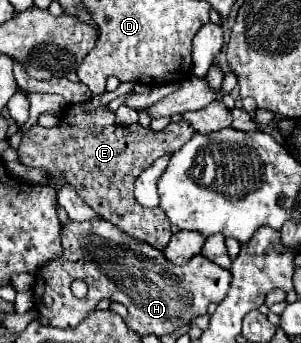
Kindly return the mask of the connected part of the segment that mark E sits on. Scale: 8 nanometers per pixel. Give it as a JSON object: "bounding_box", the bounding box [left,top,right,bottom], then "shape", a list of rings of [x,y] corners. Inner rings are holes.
{"bounding_box":[18,103,194,249],"shape":[[[72,103],[66,107],[56,127],[46,129],[32,125],[22,137],[18,155],[24,165],[44,169],[52,189],[60,191],[60,185],[72,185],[82,201],[88,203],[102,219],[110,221],[130,237],[156,249],[164,249],[172,237],[170,221],[164,211],[142,207],[136,201],[134,181],[158,157],[166,151],[178,151],[192,135],[194,129],[186,121],[170,123],[162,131],[152,131],[140,123],[120,127],[114,123],[114,111],[106,105],[84,111],[84,103]]]}

